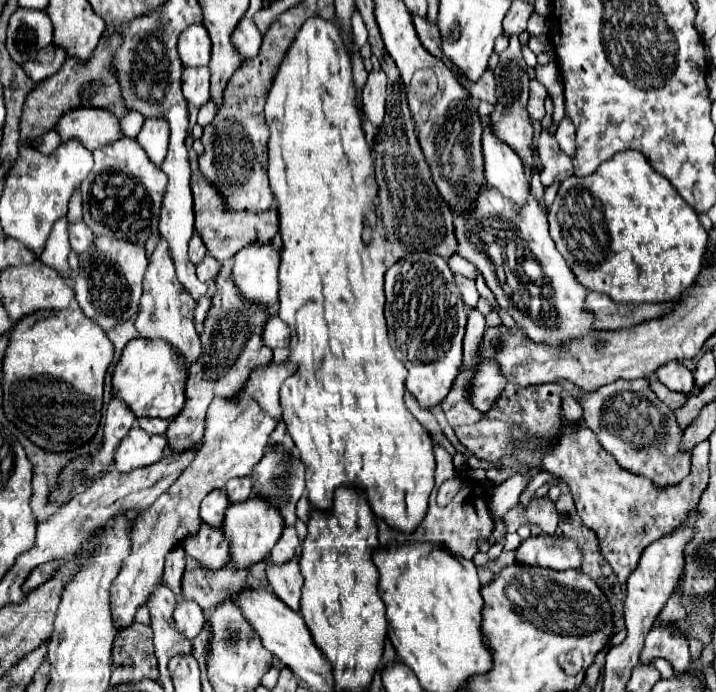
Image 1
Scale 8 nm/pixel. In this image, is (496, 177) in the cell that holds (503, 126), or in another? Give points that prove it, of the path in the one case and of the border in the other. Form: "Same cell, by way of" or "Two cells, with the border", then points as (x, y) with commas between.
Two cells, with the border (489, 118), (494, 134), (497, 134), (497, 137), (500, 138), (500, 140), (507, 142), (508, 146), (511, 146), (521, 156), (521, 159), (524, 162)

